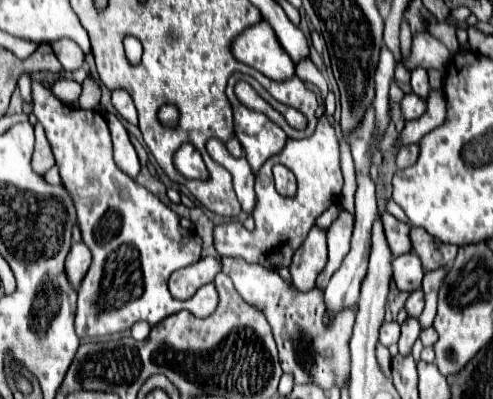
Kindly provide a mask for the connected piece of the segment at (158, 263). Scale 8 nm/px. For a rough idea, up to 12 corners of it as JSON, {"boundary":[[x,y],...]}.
{"boundary":[[32,79],[92,265],[76,335],[188,309],[168,279],[201,238],[116,167],[106,119]]}

